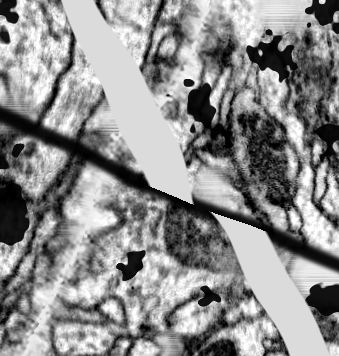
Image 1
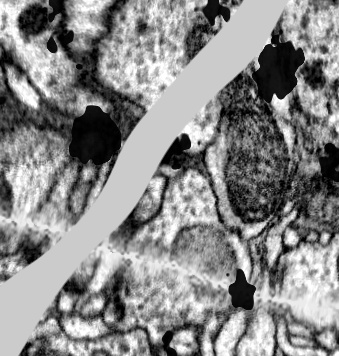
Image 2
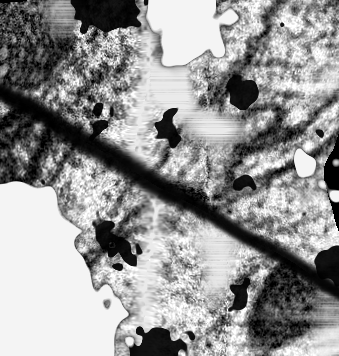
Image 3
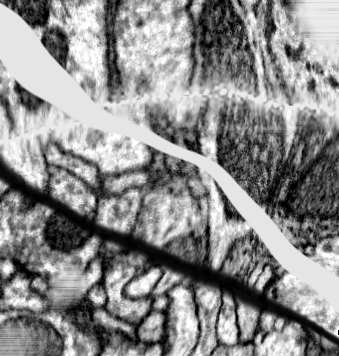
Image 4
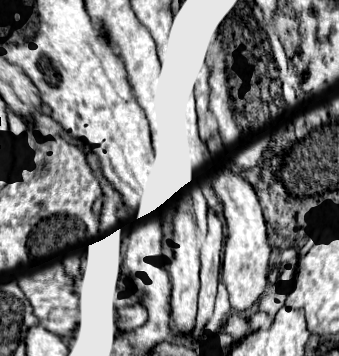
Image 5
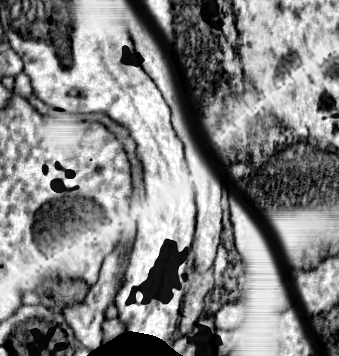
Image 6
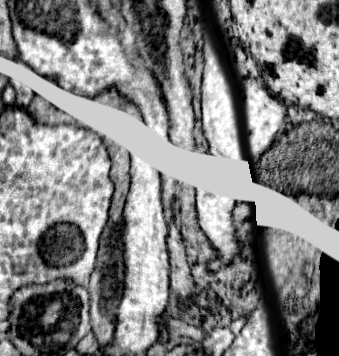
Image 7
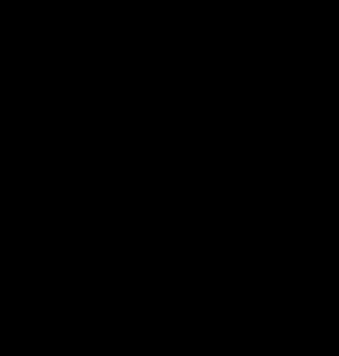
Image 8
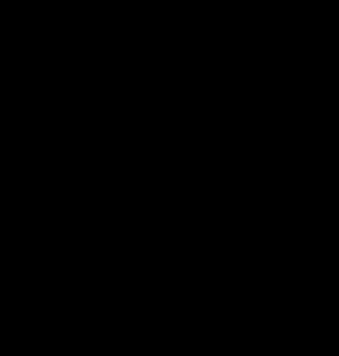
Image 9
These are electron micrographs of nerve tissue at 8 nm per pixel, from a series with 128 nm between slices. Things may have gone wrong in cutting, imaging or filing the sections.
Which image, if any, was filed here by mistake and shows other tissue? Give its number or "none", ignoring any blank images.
3

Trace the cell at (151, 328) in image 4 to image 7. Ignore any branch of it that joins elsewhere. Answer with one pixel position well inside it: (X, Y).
(87, 344)

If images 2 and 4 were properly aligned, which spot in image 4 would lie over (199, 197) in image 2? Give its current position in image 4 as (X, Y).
(197, 194)

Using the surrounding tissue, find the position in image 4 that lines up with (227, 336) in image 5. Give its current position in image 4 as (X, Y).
(233, 325)

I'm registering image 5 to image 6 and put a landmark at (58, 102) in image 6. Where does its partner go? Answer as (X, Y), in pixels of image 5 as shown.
(55, 119)

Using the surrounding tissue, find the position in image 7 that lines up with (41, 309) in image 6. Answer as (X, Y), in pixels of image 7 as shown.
(29, 338)

